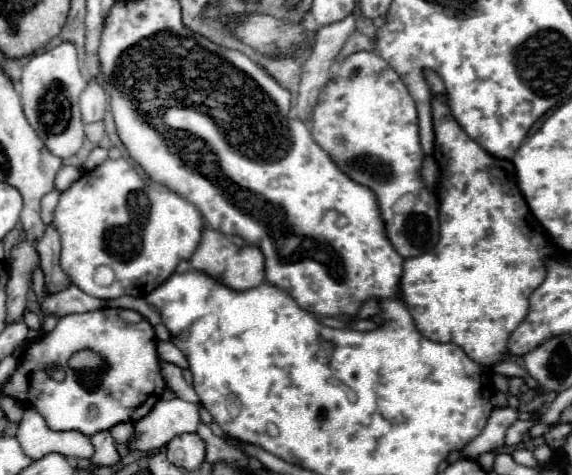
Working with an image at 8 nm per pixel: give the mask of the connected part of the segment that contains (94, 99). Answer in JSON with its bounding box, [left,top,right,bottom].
[81,78,107,122]

